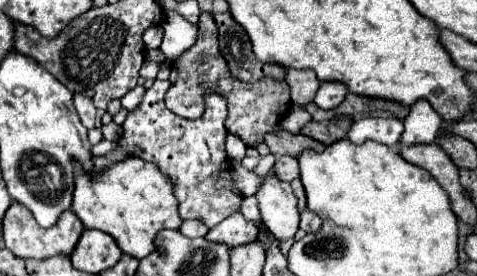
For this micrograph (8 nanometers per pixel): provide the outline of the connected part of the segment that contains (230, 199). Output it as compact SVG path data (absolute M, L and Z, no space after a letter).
M154 80L154 84L146 90L140 106L128 112L128 118L122 124L118 146L106 156L94 158L94 164L100 168L100 172L128 156L138 156L156 164L174 182L174 192L180 200L180 216L184 220L202 220L208 228L214 228L230 214L240 212L240 204L244 200L244 196L234 186L230 172L222 172L228 162L224 148L228 134L224 128L226 100L224 96L208 94L204 116L198 120L186 120L166 108L164 96L168 88L168 80Z

